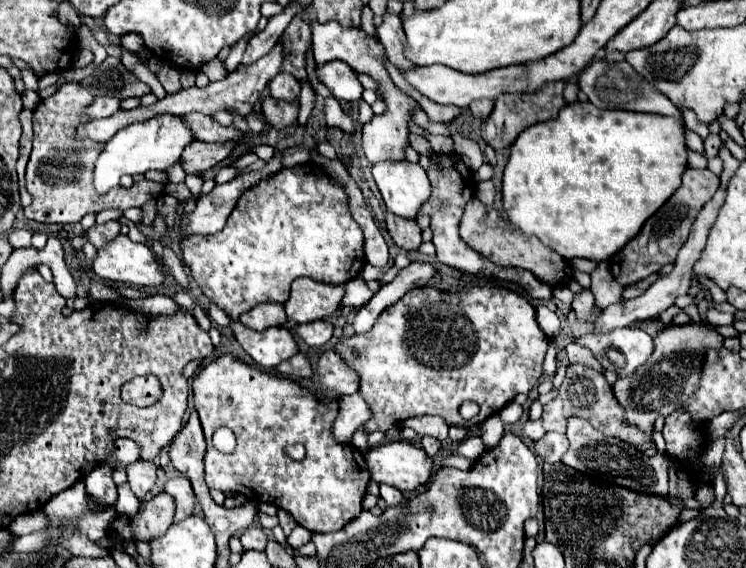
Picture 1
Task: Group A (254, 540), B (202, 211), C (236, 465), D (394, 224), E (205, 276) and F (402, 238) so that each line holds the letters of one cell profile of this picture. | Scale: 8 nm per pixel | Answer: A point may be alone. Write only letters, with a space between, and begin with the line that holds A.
A
B
C
D F
E

